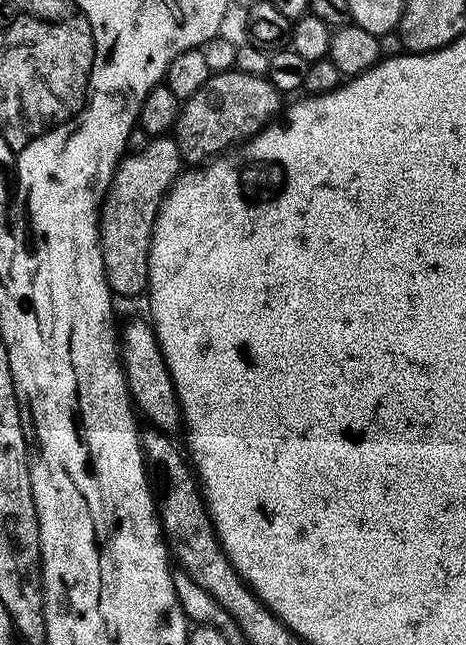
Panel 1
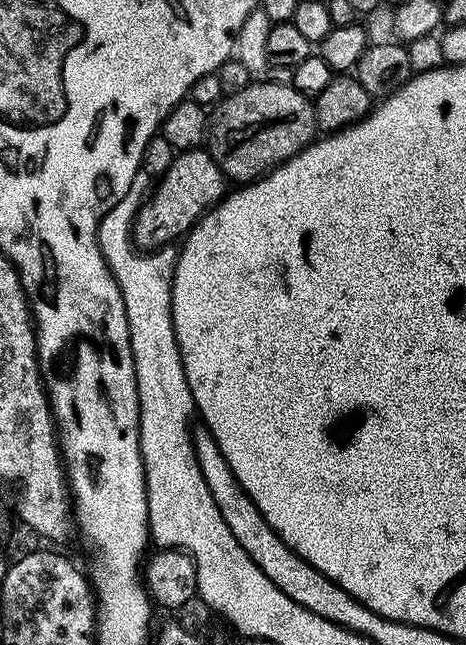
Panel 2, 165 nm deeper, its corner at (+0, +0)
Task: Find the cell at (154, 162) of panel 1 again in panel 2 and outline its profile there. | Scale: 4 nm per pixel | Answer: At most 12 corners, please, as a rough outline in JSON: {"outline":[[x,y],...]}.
{"outline":[[203,147],[181,151],[132,221],[137,249],[179,241],[226,195]]}

